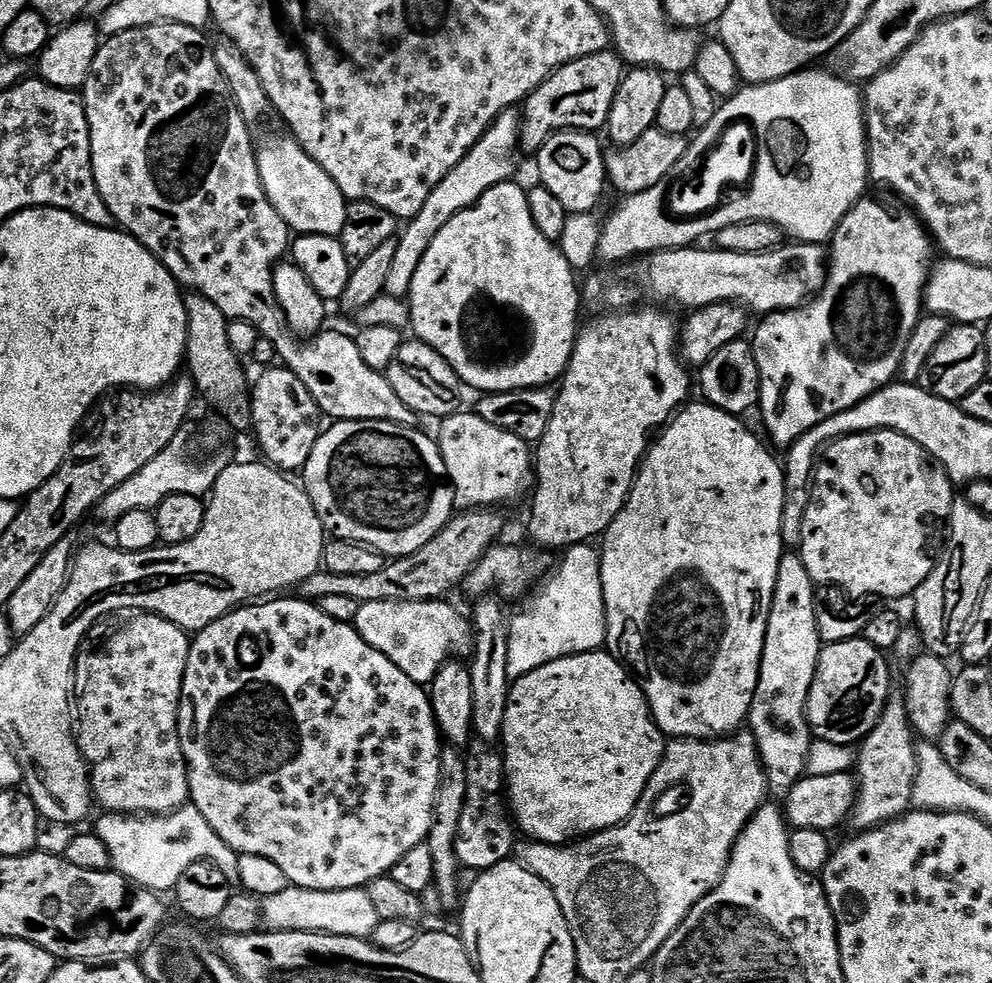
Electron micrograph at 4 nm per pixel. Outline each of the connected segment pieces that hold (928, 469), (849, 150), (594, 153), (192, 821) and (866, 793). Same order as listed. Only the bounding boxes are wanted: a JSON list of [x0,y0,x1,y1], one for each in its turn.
[[798,432,954,601],[709,70,870,244],[535,132,606,214],[94,804,237,894],[850,695,918,830]]

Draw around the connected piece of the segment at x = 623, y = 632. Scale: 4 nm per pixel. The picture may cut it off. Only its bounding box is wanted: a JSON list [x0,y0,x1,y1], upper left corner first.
[600,402,786,740]

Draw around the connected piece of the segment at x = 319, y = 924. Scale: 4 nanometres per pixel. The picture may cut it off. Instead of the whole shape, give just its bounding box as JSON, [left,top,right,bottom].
[260,886,380,940]

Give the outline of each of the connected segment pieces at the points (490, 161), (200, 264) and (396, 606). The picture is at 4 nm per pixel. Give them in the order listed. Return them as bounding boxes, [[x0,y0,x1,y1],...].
[[384,110,521,297],[82,24,418,428],[354,599,470,686]]

